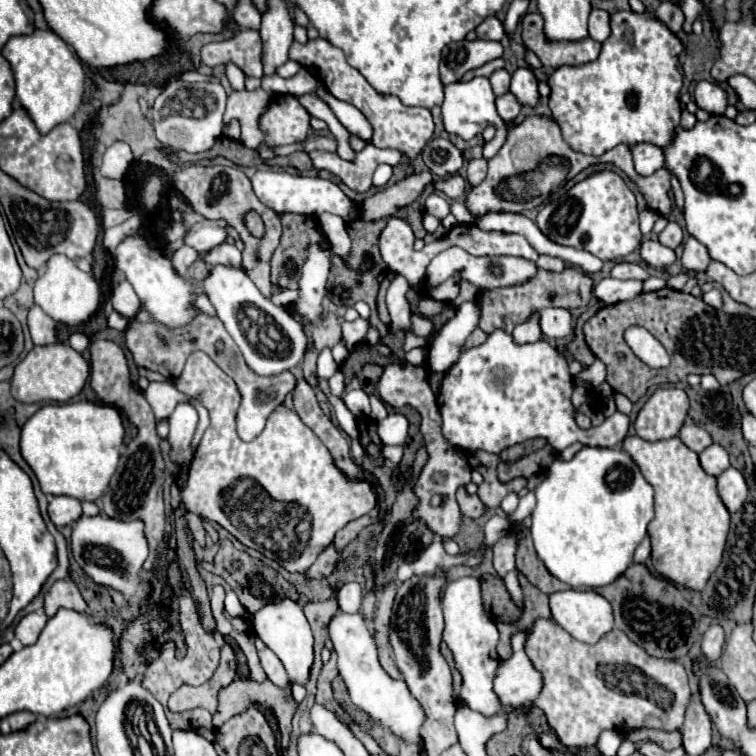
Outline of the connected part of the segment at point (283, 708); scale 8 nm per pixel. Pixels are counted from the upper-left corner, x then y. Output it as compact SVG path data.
M234 680L228 688L218 692L218 710L214 714L214 726L220 728L224 720L232 718L236 712L248 708L248 704L256 704L256 708L270 708L280 722L282 746L288 748L288 738L292 732L290 720L296 712L296 702L292 700L292 684L284 688L274 686L272 682L254 682L254 680Z

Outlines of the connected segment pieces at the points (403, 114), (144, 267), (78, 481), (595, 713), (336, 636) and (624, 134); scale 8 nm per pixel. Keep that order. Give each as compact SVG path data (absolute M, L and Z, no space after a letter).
M324 38L310 40L308 44L294 42L292 60L302 64L304 68L310 68L310 70L314 68L318 78L324 82L326 90L330 90L330 94L334 94L338 100L354 104L368 118L368 122L374 128L374 134L372 134L374 146L394 148L402 152L406 158L414 160L422 152L422 148L428 144L428 140L432 140L434 122L428 108L408 108L396 96L380 96L356 68L348 66L344 52L340 52L336 46L332 46Z
M134 234L134 236L128 236L116 248L114 260L116 260L116 266L126 274L126 280L136 290L136 294L140 298L140 310L148 312L152 322L164 324L172 330L182 328L192 322L192 318L196 316L196 310L198 310L194 284L188 278L176 274L172 262L166 256L162 256L158 250L150 248L138 234Z
M100 402L46 404L24 424L20 450L44 494L94 502L106 492L116 472L122 440L122 418L112 406Z
M536 620L524 648L536 668L544 672L544 692L540 692L540 700L536 700L534 706L544 710L550 726L556 730L564 746L594 746L602 730L630 732L636 728L656 728L676 732L684 722L684 708L688 706L692 690L682 664L674 660L650 658L620 630L612 630L598 644L584 644L572 638L554 620Z
M336 612L336 616L330 622L330 640L338 654L339 675L345 683L352 704L366 712L376 724L380 724L382 730L394 734L402 742L422 744L420 730L424 724L424 710L408 690L406 682L402 678L390 678L390 674L386 674L386 670L380 666L374 636L368 624L364 624L362 614Z
M616 12L610 22L612 34L602 44L598 60L584 66L564 66L548 76L548 84L552 88L550 110L554 122L560 126L562 138L572 150L590 156L602 156L618 144L634 146L638 142L650 142L666 148L674 140L674 128L680 124L678 94L682 88L682 74L678 72L676 62L682 52L682 42L648 12Z

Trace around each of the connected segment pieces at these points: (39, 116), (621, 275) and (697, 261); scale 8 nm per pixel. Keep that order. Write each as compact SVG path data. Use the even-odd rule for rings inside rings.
M36 30L30 36L14 36L4 46L4 58L10 62L16 78L16 98L36 124L40 134L68 122L84 100L84 70L68 44L52 30Z
M618 262L612 272L610 272L612 278L618 278L618 280L646 280L650 274L646 272L646 268L638 266L638 264L630 264L630 262Z
M688 238L688 242L684 244L684 254L682 254L682 264L686 270L690 272L704 272L708 268L708 250L704 248L704 244L700 244L696 238Z

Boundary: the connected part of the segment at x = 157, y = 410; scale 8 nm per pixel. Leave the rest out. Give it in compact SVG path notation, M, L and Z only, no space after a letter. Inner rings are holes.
M150 382L144 394L146 394L148 404L154 410L156 422L168 420L168 416L180 402L188 402L188 398L182 392L178 392L176 388L172 388L170 382Z

